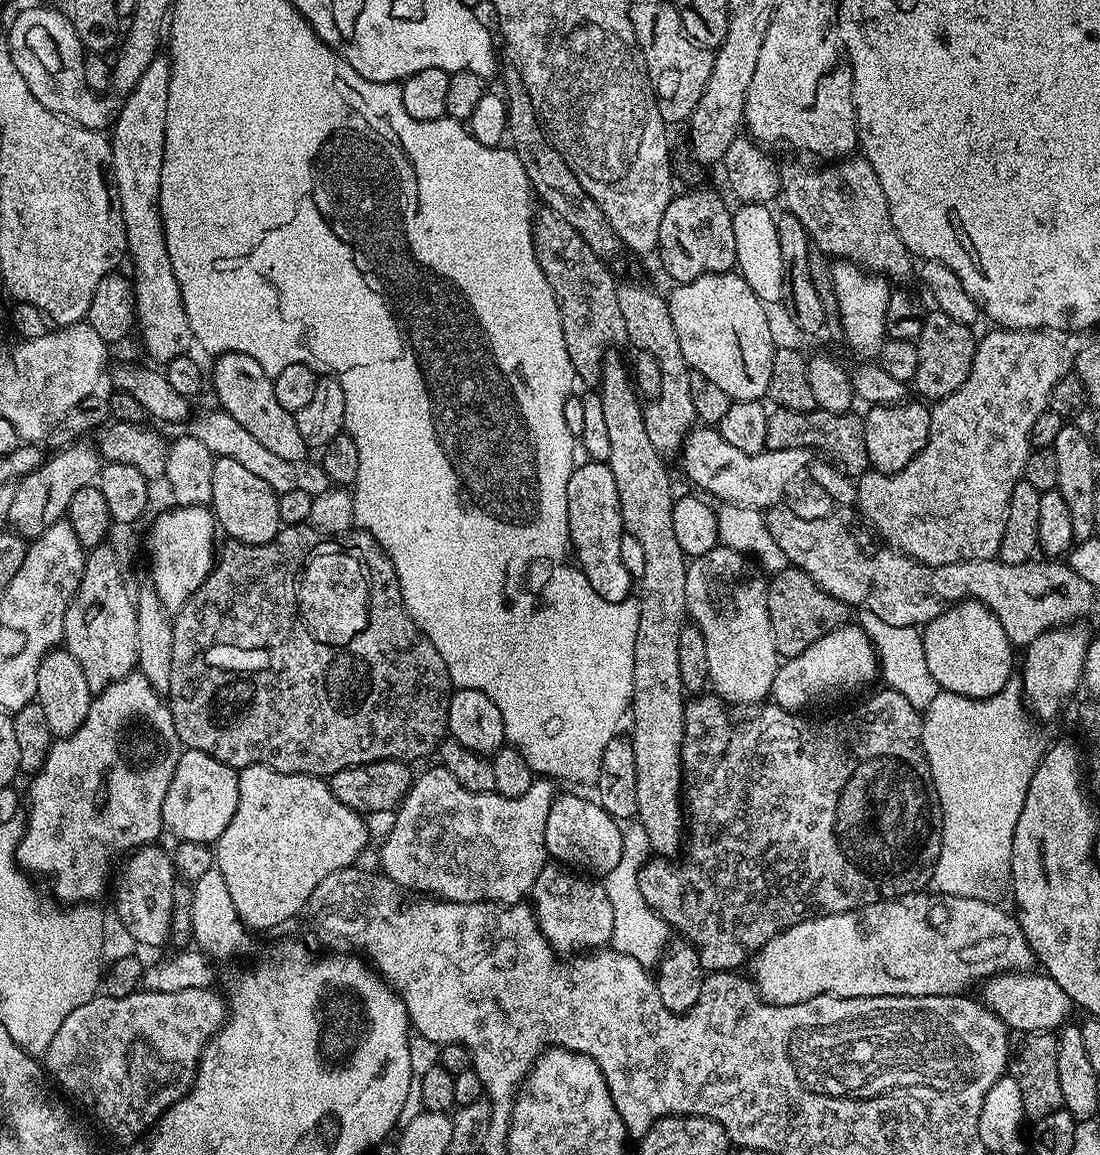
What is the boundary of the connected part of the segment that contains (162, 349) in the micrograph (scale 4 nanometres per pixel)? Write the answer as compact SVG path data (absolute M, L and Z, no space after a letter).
M161 54L142 70L138 86L123 97L114 123L110 128L112 163L110 183L122 210L126 226L127 255L132 260L130 279L136 290L136 318L138 336L157 365L166 366L174 358L193 351L194 341L186 306L182 306L182 290L170 266L166 250L166 234L160 217L160 187L162 186L162 158L166 146L166 94L170 94L172 62Z

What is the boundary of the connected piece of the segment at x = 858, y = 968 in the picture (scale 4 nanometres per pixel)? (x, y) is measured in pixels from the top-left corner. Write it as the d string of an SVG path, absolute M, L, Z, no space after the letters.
M931 890L911 892L894 900L879 900L858 908L855 912L839 912L829 916L813 916L811 920L803 920L790 926L785 932L779 932L770 942L763 944L759 952L750 957L752 973L750 979L756 985L760 996L770 1004L790 1006L798 1002L806 1002L819 996L841 996L842 998L862 998L863 996L958 996L967 993L968 988L979 985L999 972L1023 972L1031 969L1034 964L1032 948L1022 934L1022 926L1016 921L1011 911L1003 912L999 903L978 898L962 898L961 896L941 896Z

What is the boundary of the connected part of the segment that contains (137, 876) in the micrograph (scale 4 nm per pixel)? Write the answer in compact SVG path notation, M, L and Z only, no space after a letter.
M155 843L145 844L133 851L123 861L124 873L116 888L114 911L122 926L134 934L137 945L156 948L169 939L168 931L174 910L174 886L178 879L176 867L172 865L171 855L156 848Z

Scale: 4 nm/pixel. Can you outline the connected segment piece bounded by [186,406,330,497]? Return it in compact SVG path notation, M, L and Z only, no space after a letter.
M216 406L213 409L213 412L204 412L201 416L193 415L186 424L187 435L198 438L198 442L202 442L202 446L206 446L206 450L210 450L213 456L234 458L234 462L239 462L245 470L251 470L257 478L262 478L262 482L266 482L266 486L274 489L277 495L301 490L314 497L326 492L330 481L323 463L316 461L315 464L312 458L281 458L278 454L266 450L262 442L257 442L235 418L230 418L230 414L226 414L223 408Z

